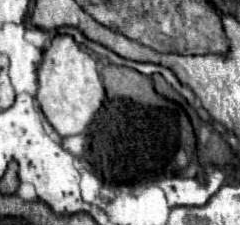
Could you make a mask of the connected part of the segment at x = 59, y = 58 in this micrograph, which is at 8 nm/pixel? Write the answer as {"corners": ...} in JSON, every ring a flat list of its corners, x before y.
{"corners":[[54,36,38,68,38,104,60,136,80,134,96,116,104,100,104,86,94,58,72,36]]}

